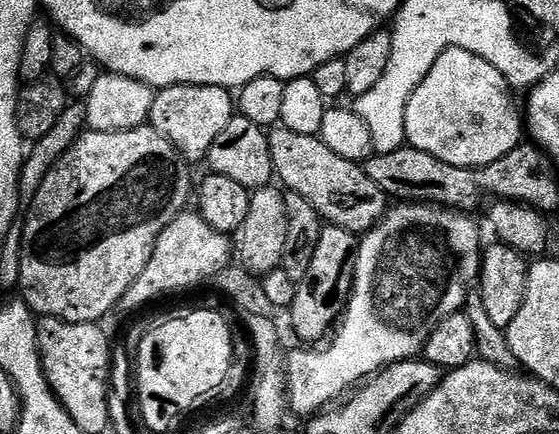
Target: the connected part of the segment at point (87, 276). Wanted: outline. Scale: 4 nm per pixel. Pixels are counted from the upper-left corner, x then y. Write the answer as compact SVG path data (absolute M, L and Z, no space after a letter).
M150 124L139 125L129 131L97 131L96 133L84 131L80 133L76 141L45 175L40 189L29 202L31 210L27 213L27 219L25 218L22 222L23 242L20 249L20 277L17 289L18 292L23 292L20 293L21 299L29 306L32 314L38 315L40 318L56 317L69 323L102 322L102 317L111 308L114 310L118 306L125 291L129 291L129 287L133 287L137 275L141 275L141 271L145 271L145 263L149 263L149 259L153 255L153 247L157 243L161 231L165 231L165 227L169 227L169 223L173 223L173 219L188 208L187 200L190 197L192 200L193 197L193 181L191 185L191 173L187 168L189 168L188 162L175 150L169 138L164 133L152 129Z

